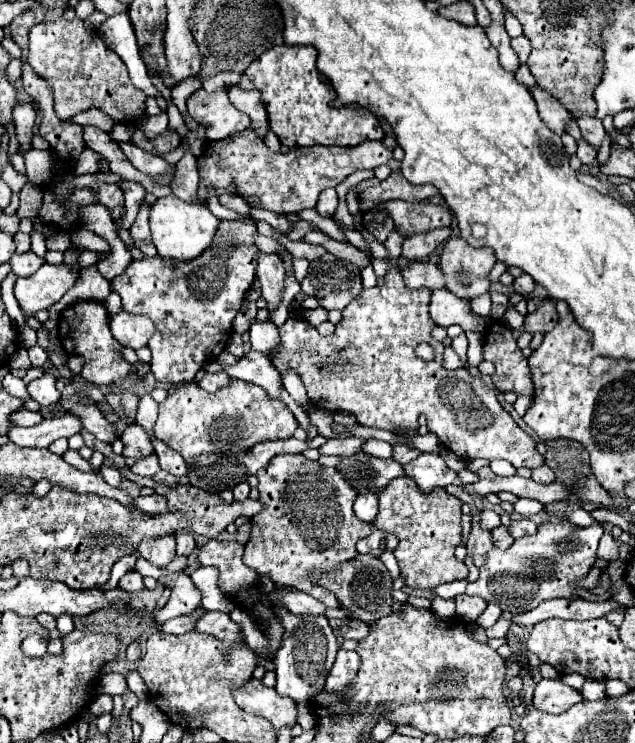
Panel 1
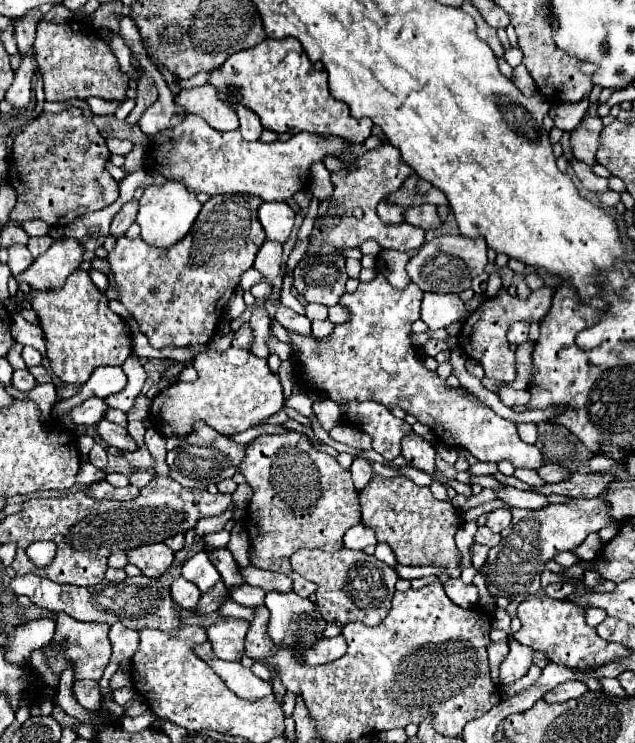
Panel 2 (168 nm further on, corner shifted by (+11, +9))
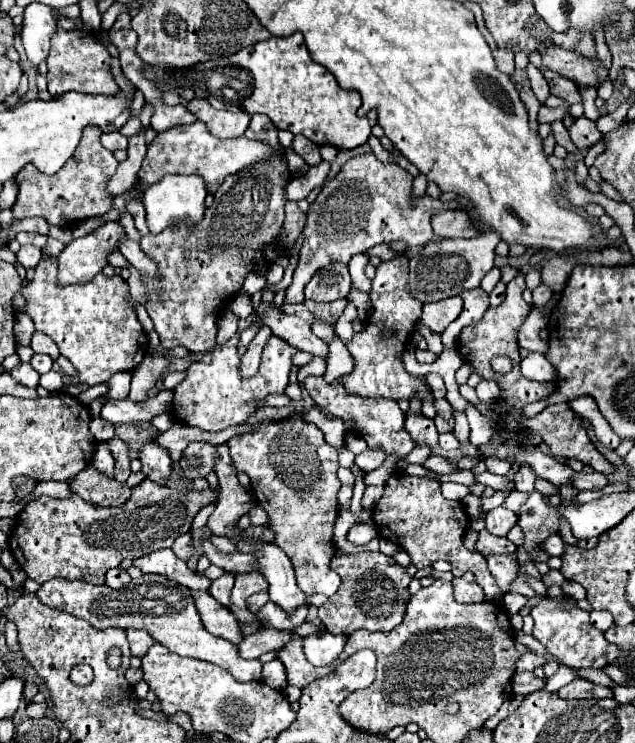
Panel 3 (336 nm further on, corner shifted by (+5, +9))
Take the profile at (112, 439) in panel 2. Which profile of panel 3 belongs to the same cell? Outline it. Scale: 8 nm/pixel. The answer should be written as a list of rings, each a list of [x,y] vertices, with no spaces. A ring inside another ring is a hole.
[[[145,445],[139,453],[139,459],[143,461],[143,473],[147,479],[159,483],[159,485],[165,485],[169,481],[169,475],[173,471],[173,465],[171,465],[171,457],[165,449],[157,447],[157,445]]]

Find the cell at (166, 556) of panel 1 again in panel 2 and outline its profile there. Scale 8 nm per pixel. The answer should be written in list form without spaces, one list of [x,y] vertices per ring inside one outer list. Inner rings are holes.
[[[151,543],[151,545],[141,545],[135,549],[129,549],[127,557],[129,557],[129,563],[137,565],[143,575],[159,577],[171,565],[173,551],[165,543]]]

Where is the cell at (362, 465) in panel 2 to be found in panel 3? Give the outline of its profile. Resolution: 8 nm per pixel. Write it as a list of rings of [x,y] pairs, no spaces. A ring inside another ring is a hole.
[[[367,447],[361,455],[355,457],[355,465],[361,471],[373,471],[373,469],[377,469],[385,461],[385,457],[387,457],[387,453],[381,447],[377,447],[377,449]]]

